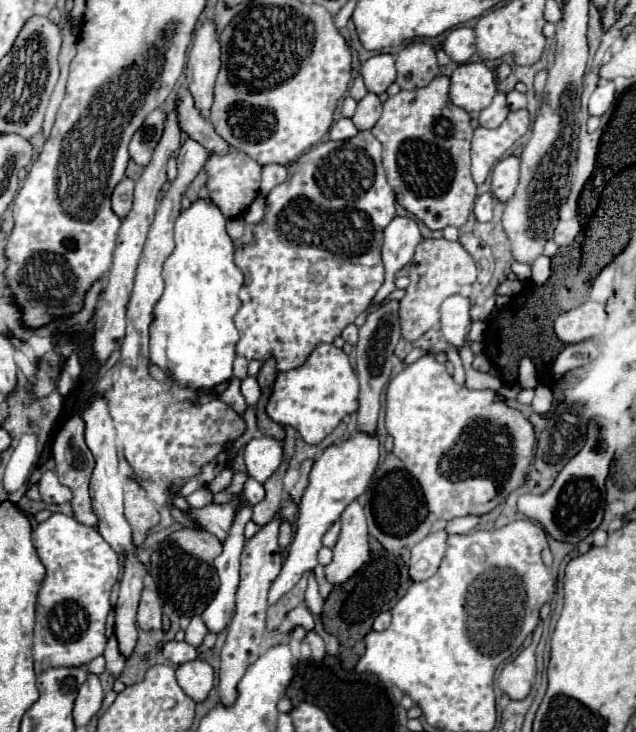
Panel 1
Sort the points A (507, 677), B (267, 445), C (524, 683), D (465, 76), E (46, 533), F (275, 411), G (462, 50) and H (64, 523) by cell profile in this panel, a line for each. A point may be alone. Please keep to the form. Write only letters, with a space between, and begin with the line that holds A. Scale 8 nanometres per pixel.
A C
B
D
E H
F
G

